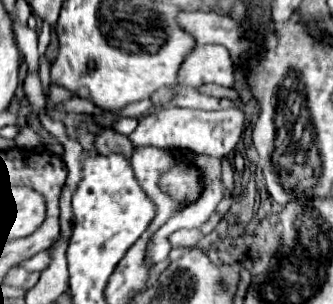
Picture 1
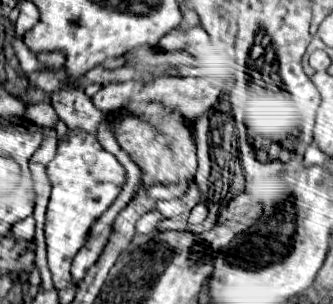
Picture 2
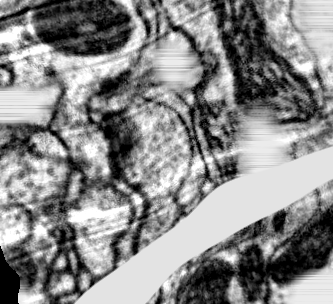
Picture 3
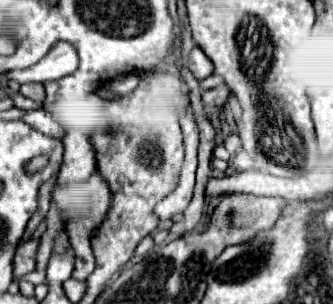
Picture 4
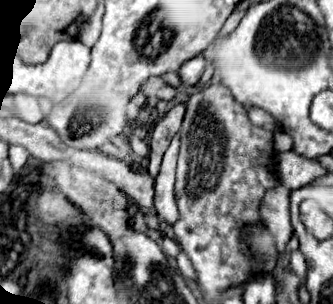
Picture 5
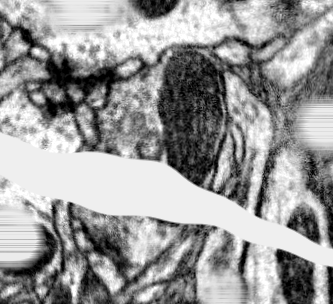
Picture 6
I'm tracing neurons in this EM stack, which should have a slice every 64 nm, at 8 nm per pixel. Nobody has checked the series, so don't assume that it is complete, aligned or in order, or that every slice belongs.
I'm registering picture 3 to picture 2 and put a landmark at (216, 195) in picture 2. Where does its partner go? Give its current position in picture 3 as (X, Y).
(220, 159)

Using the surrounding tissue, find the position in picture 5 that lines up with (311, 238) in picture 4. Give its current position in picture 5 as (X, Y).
(25, 192)

